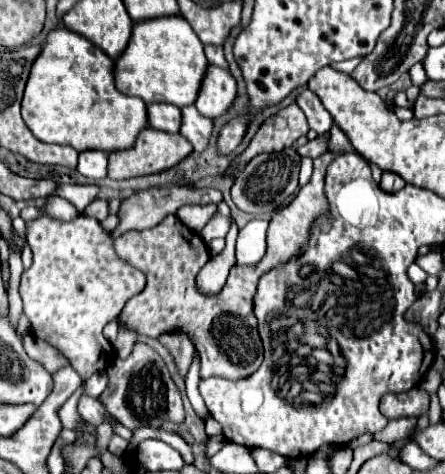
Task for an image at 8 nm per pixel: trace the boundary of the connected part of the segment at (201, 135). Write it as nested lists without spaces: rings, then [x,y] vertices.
[[[194,105],[182,109],[182,129],[180,133],[192,143],[196,153],[202,153],[212,137],[212,119],[202,117]]]

